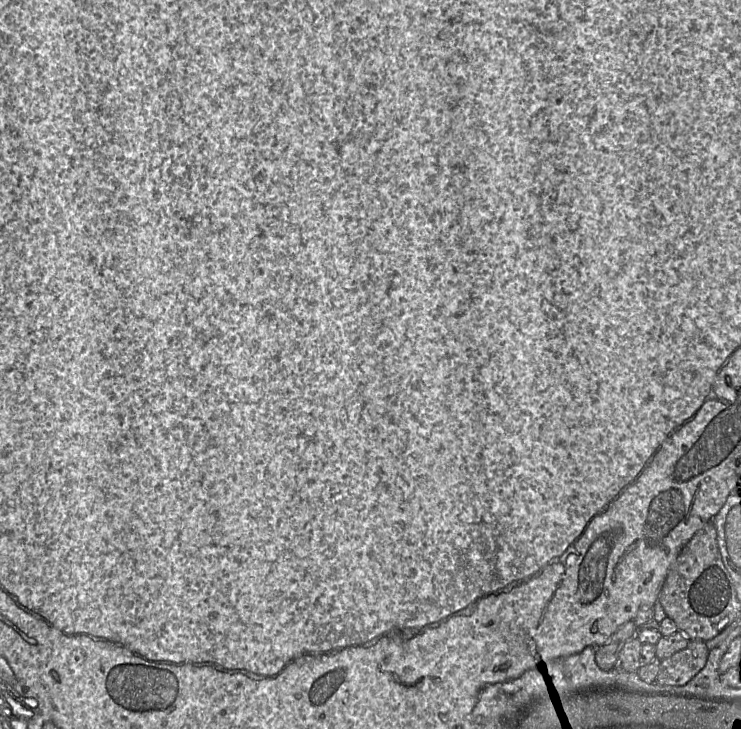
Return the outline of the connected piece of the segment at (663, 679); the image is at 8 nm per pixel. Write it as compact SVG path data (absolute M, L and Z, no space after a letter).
M690 640L684 649L660 661L656 683L670 686L688 683L704 666L708 651L704 641Z

